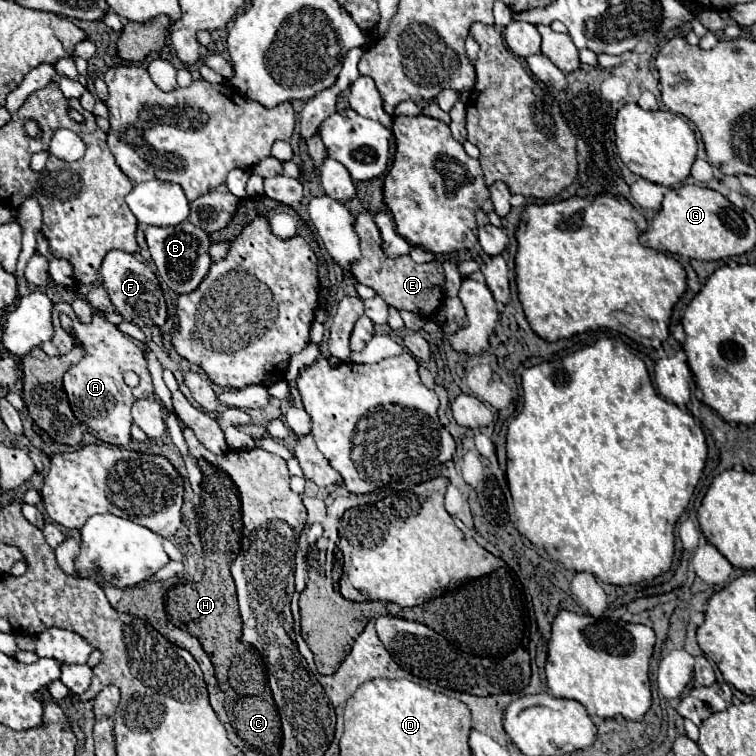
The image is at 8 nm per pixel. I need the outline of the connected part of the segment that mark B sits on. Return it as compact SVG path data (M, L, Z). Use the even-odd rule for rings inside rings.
M181 222L171 228L149 226L145 230L145 236L147 236L151 258L157 266L157 274L167 282L167 286L171 290L175 290L177 294L193 292L201 284L201 280L205 278L205 274L209 272L209 266L211 266L209 234L205 230L199 230L199 226L195 226L191 222Z

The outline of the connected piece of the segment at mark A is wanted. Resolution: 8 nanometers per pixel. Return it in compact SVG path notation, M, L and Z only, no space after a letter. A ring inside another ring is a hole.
M57 302L53 306L53 326L55 326L53 340L41 346L41 350L47 356L63 356L75 346L75 342L79 342L87 352L83 356L83 360L79 360L79 364L71 366L63 376L63 388L67 392L73 414L77 416L79 422L83 422L91 430L91 434L97 440L103 440L103 442L115 444L115 446L125 446L131 440L131 434L129 434L129 428L131 428L131 404L137 398L153 396L153 382L151 382L151 376L147 372L147 362L145 362L143 350L139 346L135 346L135 342L129 336L125 336L115 324L111 324L99 312L95 312L91 324L81 324L79 318L75 316L71 304L67 304L67 302ZM59 314L71 316L75 336L69 336L61 328ZM125 370L135 370L141 376L139 386L129 388L123 382L123 372Z

